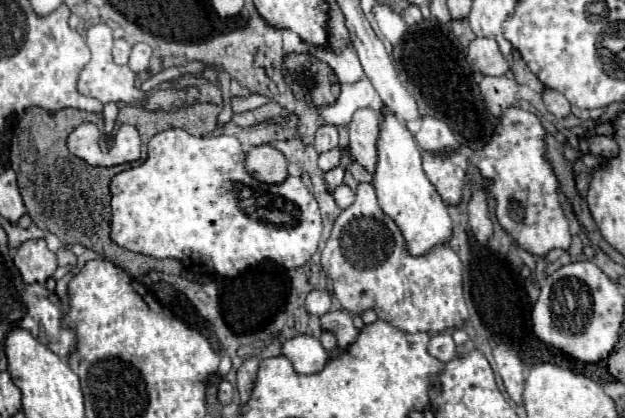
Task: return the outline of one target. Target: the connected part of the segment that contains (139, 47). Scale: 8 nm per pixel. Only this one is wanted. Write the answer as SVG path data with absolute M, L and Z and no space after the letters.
M137 43L137 45L133 45L131 57L129 57L129 67L135 73L141 73L149 67L149 59L151 59L151 47L147 43Z

